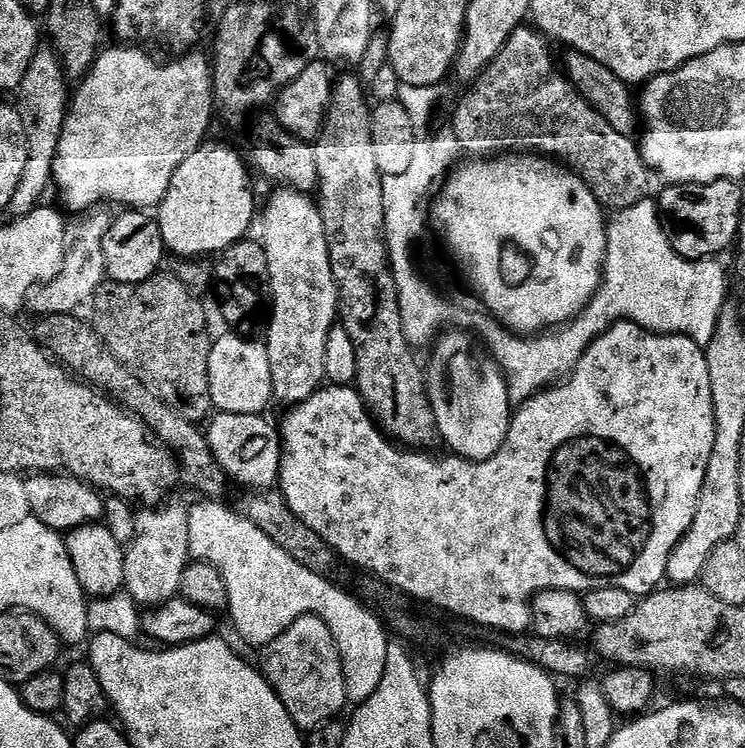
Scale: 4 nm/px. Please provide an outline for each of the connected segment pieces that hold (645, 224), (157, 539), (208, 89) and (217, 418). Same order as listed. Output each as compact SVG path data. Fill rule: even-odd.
M652 198L615 213L607 226L608 241L600 288L575 320L545 331L537 338L525 338L509 332L491 314L481 318L483 347L503 370L513 405L525 404L545 388L563 381L578 366L589 346L620 320L628 320L661 336L685 336L701 346L708 345L710 338L714 338L720 311L729 299L728 276L719 264L721 261L716 258L687 260L677 254L668 241L657 201Z
M171 504L149 511L152 513L145 518L144 522L142 520L142 527L134 544L134 547L136 546L140 551L140 556L131 557L126 588L141 606L166 604L168 601L177 599L184 587L184 575L192 556L189 509ZM168 506L169 508L164 508Z
M116 46L120 48L105 47L100 56L94 62L92 71L83 77L80 89L75 89L74 95L70 100L68 117L64 123L64 134L61 138L60 150L56 155L56 161L52 167L55 187L60 187L60 196L64 199L63 207L69 213L84 212L87 208L92 208L95 204L104 204L107 200L113 200L120 206L131 206L136 210L155 209L166 198L166 194L174 187L175 176L178 176L182 162L194 154L201 144L205 143L208 127L212 124L212 108L214 109L214 91L212 89L212 67L209 57L200 53L200 50L193 50L187 54L181 55L176 60L168 60L165 64L159 64L148 52L143 52L140 46Z
M220 412L211 417L206 428L213 461L229 481L237 480L242 487L252 488L248 490L275 489L280 479L282 436L267 418L264 414Z

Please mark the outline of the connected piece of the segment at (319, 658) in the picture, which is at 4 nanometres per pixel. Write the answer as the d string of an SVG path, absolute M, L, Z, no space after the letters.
M303 616L267 649L262 671L279 693L292 720L302 730L320 728L349 703L344 657L330 626L320 616Z

